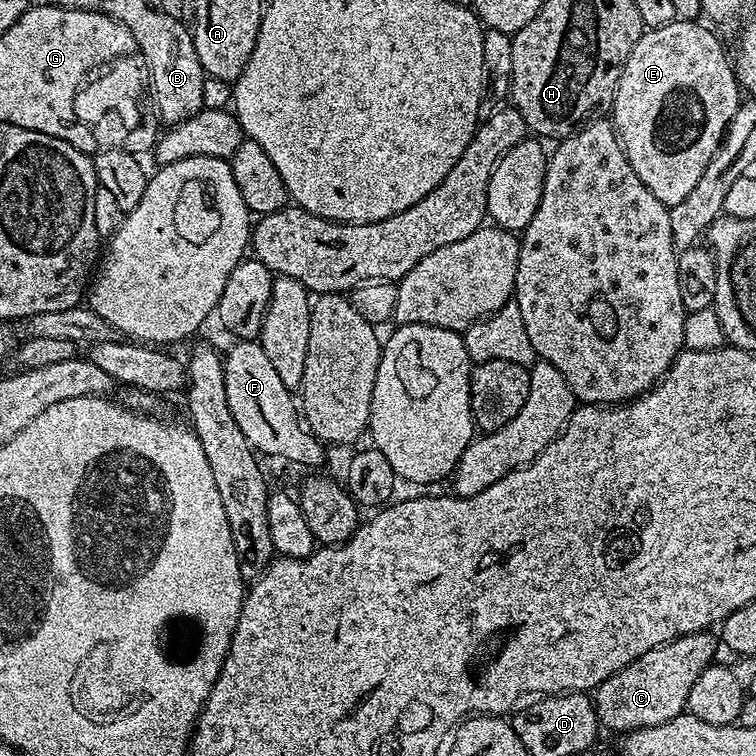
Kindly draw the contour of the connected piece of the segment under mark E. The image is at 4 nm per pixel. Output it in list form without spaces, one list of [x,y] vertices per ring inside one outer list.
[[[675,19],[671,24],[664,24],[660,28],[648,28],[644,35],[638,38],[638,42],[626,62],[624,72],[620,76],[620,85],[616,88],[616,101],[612,103],[610,113],[611,123],[616,129],[616,135],[620,138],[620,145],[624,147],[628,161],[634,166],[634,172],[638,174],[638,178],[642,178],[642,182],[650,190],[650,194],[654,194],[654,198],[658,198],[658,202],[662,202],[668,209],[678,206],[678,202],[682,202],[682,198],[686,198],[694,190],[694,186],[698,186],[698,180],[702,178],[702,174],[710,166],[714,154],[724,141],[724,133],[728,131],[728,123],[732,121],[742,103],[742,89],[736,79],[734,64],[729,53],[728,56],[724,53],[719,38],[711,32],[713,29],[711,27],[708,27],[709,29],[703,28],[702,25],[703,23],[700,22]]]

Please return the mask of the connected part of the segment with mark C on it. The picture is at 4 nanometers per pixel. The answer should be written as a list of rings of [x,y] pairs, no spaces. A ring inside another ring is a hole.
[[[711,631],[686,634],[654,650],[646,650],[642,658],[618,670],[594,690],[596,716],[601,725],[612,732],[627,734],[650,726],[662,726],[670,718],[687,709],[690,690],[694,682],[717,659],[718,640]]]

